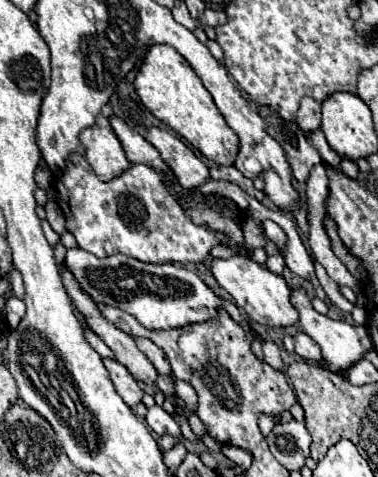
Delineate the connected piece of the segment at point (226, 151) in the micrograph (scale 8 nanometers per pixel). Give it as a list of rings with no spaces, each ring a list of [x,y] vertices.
[[[154,44],[144,64],[138,70],[138,76],[134,80],[134,88],[142,104],[168,128],[172,128],[176,134],[186,138],[196,150],[200,150],[208,160],[232,166],[236,160],[236,136],[232,136],[232,128],[224,124],[224,118],[220,112],[216,112],[216,104],[212,104],[210,92],[204,88],[202,80],[196,76],[192,66],[186,62],[184,56],[180,56],[172,46],[166,44]]]

